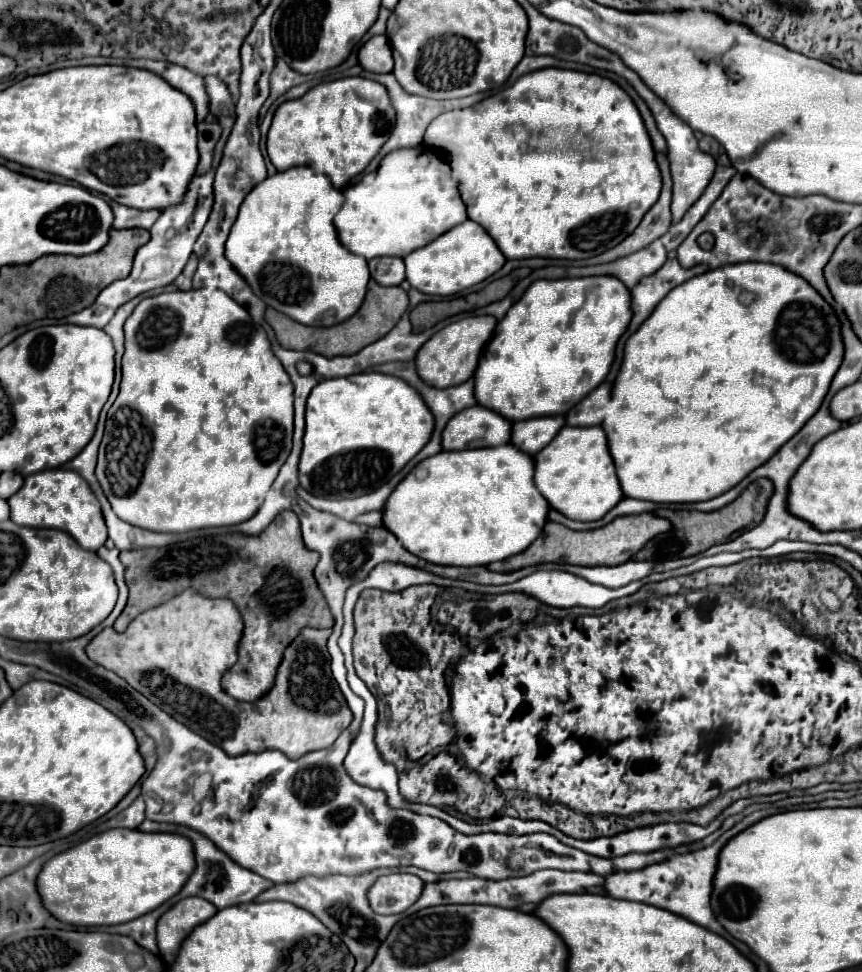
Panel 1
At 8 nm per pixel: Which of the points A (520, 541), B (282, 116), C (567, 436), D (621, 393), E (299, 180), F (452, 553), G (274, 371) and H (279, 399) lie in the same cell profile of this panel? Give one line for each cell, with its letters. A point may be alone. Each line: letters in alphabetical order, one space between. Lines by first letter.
A F
B
C
D
E
G H

